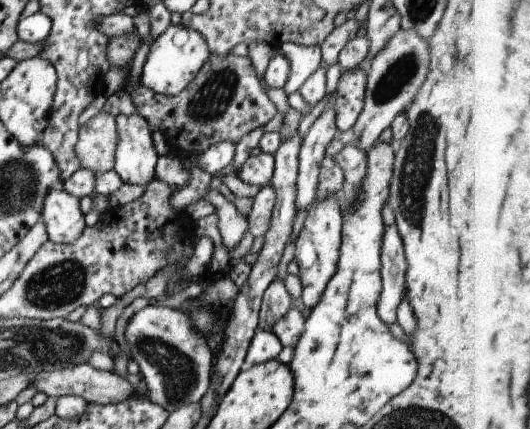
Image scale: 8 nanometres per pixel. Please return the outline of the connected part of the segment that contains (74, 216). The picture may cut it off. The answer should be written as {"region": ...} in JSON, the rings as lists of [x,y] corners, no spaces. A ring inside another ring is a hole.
{"region":[[[60,187],[49,189],[41,209],[49,240],[56,244],[73,243],[83,233],[86,224],[85,215],[79,210],[80,199]]]}

